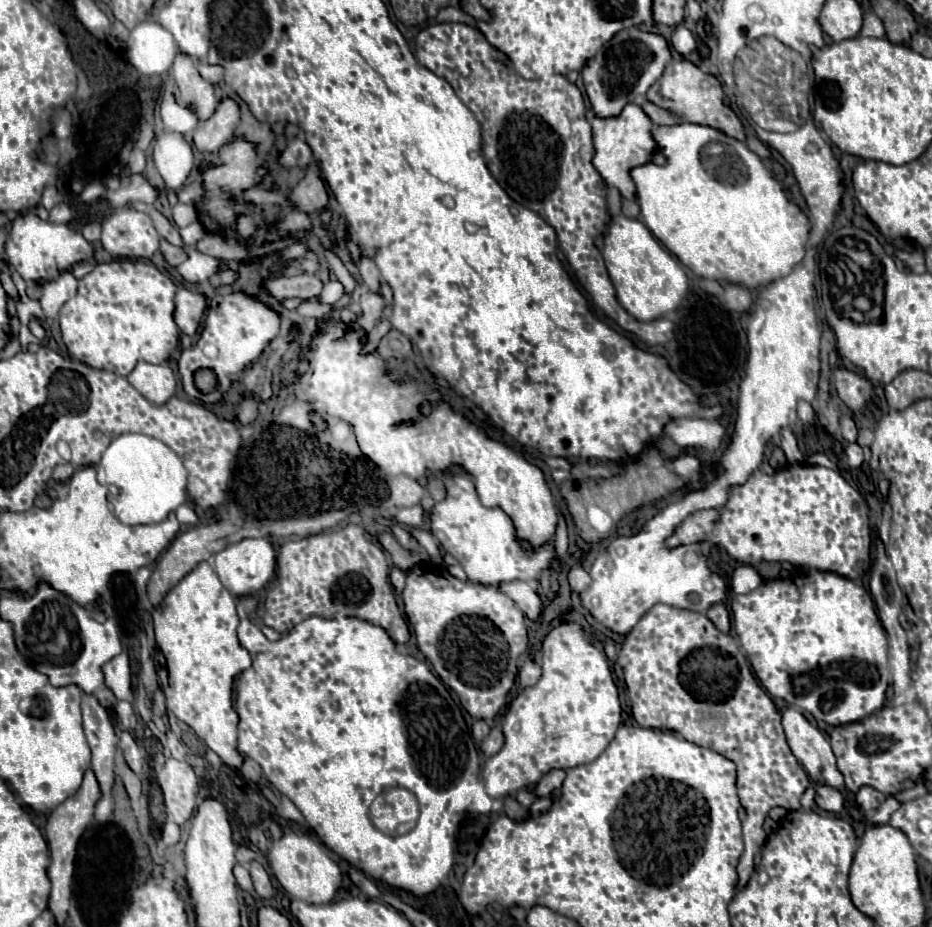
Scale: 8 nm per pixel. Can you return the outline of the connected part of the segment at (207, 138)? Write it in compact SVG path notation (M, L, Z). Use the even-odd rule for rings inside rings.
M225 99L219 103L215 115L201 123L193 131L193 147L207 155L217 155L219 149L231 139L235 125L239 123L239 107L235 101Z

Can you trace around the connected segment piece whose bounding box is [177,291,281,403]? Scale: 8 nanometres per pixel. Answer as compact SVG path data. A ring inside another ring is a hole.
M241 291L227 293L227 295L217 295L209 301L207 317L205 317L205 327L201 331L199 341L195 343L193 349L185 349L179 357L179 375L183 381L183 389L187 395L203 401L203 403L217 403L221 399L221 393L225 393L231 385L229 375L239 375L247 365L251 365L263 349L269 345L269 341L281 331L281 315L267 307L265 303L257 301L251 295L245 295ZM207 345L217 347L217 355L209 357L207 355ZM199 369L209 369L217 377L219 385L213 393L201 393L193 385L193 375Z

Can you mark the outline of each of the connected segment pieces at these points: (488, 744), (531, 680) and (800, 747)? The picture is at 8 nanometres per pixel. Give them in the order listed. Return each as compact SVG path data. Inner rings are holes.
M491 729L491 733L483 739L481 743L481 751L485 757L491 757L495 755L499 749L503 747L503 733L499 729Z
M527 659L527 661L523 663L521 671L519 671L519 683L521 683L523 687L531 687L531 685L535 685L535 683L539 681L539 677L541 677L541 667L539 667L539 663L535 663L533 659Z
M793 707L781 709L781 723L793 755L801 761L811 781L815 785L829 785L843 791L843 775L837 769L835 755L823 733Z

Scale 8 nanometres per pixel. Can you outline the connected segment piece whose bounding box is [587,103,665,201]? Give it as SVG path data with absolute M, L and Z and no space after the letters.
M631 103L623 109L623 113L619 117L611 117L611 119L599 119L599 117L591 117L593 111L587 113L591 125L593 125L593 141L595 141L595 157L593 157L593 165L597 167L597 171L601 173L601 177L605 179L607 185L617 187L621 191L621 195L629 201L635 199L635 183L629 175L629 171L633 167L645 165L645 163L665 163L665 157L661 155L661 151L657 151L657 143L651 135L653 131L653 121L645 115L645 111Z

